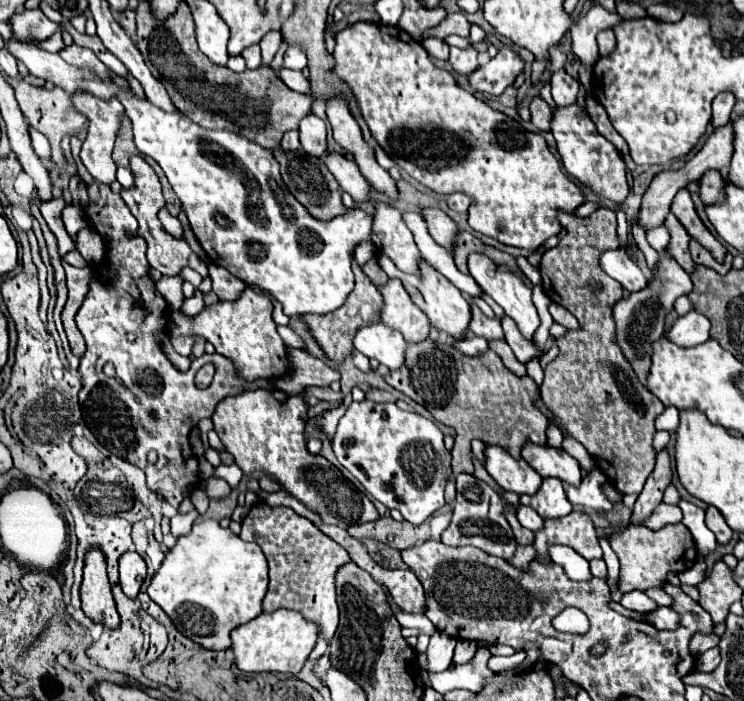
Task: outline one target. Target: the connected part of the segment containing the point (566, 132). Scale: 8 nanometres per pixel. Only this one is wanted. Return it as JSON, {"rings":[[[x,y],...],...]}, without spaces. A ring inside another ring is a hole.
{"rings":[[[579,105],[557,107],[553,113],[553,121],[551,121],[551,133],[557,141],[557,151],[561,153],[563,165],[569,175],[573,175],[583,185],[587,185],[597,197],[611,199],[615,203],[625,201],[625,197],[629,195],[629,187],[627,187],[623,159],[621,159],[619,151],[613,147],[613,143],[609,143],[595,129],[595,125],[585,109],[581,109]]]}

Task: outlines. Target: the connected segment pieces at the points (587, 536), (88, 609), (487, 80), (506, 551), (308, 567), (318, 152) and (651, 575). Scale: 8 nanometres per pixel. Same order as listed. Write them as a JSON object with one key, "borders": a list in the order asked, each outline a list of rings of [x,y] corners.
{"borders":[[[[571,511],[559,519],[547,519],[545,529],[535,533],[533,547],[537,551],[539,563],[551,563],[549,547],[551,545],[569,545],[588,561],[601,559],[603,552],[595,533],[595,525],[583,511]]],[[[91,549],[85,557],[81,583],[81,601],[85,615],[109,629],[117,629],[121,619],[111,595],[111,585],[107,579],[107,563],[99,549]]],[[[503,47],[487,65],[477,67],[469,75],[469,87],[473,91],[501,95],[505,87],[509,87],[521,71],[523,61],[519,59],[519,55],[509,47]]],[[[469,473],[457,475],[457,499],[455,499],[455,507],[453,507],[453,519],[451,519],[451,525],[443,531],[441,543],[449,545],[449,547],[473,545],[495,557],[503,557],[503,559],[513,557],[513,553],[517,549],[517,541],[513,537],[511,525],[503,517],[501,505],[503,505],[501,497],[485,481],[481,481]]],[[[257,501],[241,521],[243,541],[255,541],[269,561],[269,589],[263,599],[263,611],[291,609],[317,625],[319,637],[329,641],[339,623],[335,601],[335,573],[349,559],[345,547],[319,531],[309,519],[287,507],[269,507]]],[[[313,113],[303,117],[299,125],[299,139],[305,153],[311,153],[313,157],[323,157],[327,153],[325,121]]],[[[683,523],[665,525],[663,529],[649,529],[645,525],[639,527],[627,527],[625,533],[611,537],[611,547],[617,553],[621,561],[621,577],[619,577],[619,589],[625,591],[645,591],[649,587],[661,587],[663,581],[667,581],[669,571],[685,571],[695,563],[697,551],[693,537],[689,529]]]]}

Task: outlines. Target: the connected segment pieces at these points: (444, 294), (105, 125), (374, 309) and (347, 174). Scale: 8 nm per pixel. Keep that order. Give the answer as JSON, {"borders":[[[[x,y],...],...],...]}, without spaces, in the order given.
{"borders":[[[[383,255],[377,257],[379,265],[383,267],[383,271],[389,275],[389,277],[397,277],[403,281],[407,293],[411,295],[411,299],[423,309],[423,313],[429,317],[431,325],[437,329],[437,331],[445,331],[447,335],[455,337],[455,339],[461,339],[467,329],[469,329],[469,321],[471,321],[471,305],[467,303],[467,299],[463,297],[463,293],[451,283],[447,281],[447,277],[443,277],[439,271],[435,271],[431,265],[427,265],[423,261],[421,265],[421,275],[409,275],[409,273],[403,273],[395,267],[395,263]]],[[[75,91],[73,93],[73,107],[81,115],[85,115],[87,121],[89,121],[89,131],[87,131],[87,139],[83,143],[83,157],[81,157],[83,165],[89,169],[89,173],[97,181],[101,181],[105,185],[111,185],[117,179],[115,177],[117,165],[115,165],[115,161],[111,157],[111,149],[113,149],[115,135],[117,135],[117,131],[121,127],[121,119],[125,115],[125,109],[123,109],[123,105],[121,105],[121,101],[117,97],[101,99],[101,97],[95,97],[95,95],[87,93],[87,91]]],[[[353,263],[353,273],[355,273],[355,289],[349,293],[347,301],[339,309],[335,309],[335,313],[327,313],[327,315],[309,315],[307,313],[307,315],[301,315],[301,319],[307,325],[313,339],[319,343],[319,347],[325,351],[325,355],[335,363],[343,363],[345,359],[351,357],[351,353],[355,349],[353,347],[353,337],[359,331],[359,327],[367,327],[371,323],[381,321],[383,295],[369,281],[369,277],[361,271],[361,267],[357,263]]],[[[327,153],[325,159],[329,171],[333,173],[333,177],[337,179],[337,183],[341,185],[343,191],[347,191],[355,203],[363,203],[369,199],[369,191],[371,185],[363,179],[363,175],[359,173],[359,167],[355,165],[353,159],[347,159],[341,153]]]]}

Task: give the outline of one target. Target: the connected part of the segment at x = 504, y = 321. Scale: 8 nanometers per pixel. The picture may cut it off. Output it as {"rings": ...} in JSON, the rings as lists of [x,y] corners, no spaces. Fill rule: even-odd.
{"rings":[[[503,315],[503,317],[501,317],[501,325],[503,325],[503,331],[505,331],[505,341],[507,341],[507,345],[513,349],[515,357],[517,357],[521,363],[527,361],[527,355],[531,355],[531,357],[535,355],[535,345],[533,345],[533,341],[525,339],[525,337],[519,333],[519,329],[517,329],[517,325],[515,325],[515,321],[513,321],[511,317]]]}

